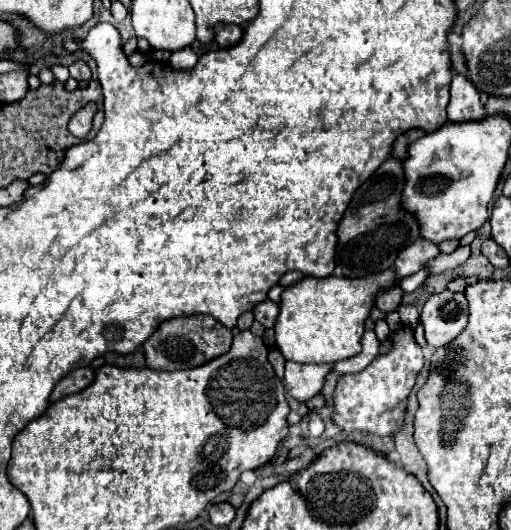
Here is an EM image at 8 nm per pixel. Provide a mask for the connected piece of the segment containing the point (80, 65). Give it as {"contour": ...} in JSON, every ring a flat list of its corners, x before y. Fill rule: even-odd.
{"contour":[[74,61,70,67,70,77,74,77,76,81,90,81,90,67,84,61]]}

